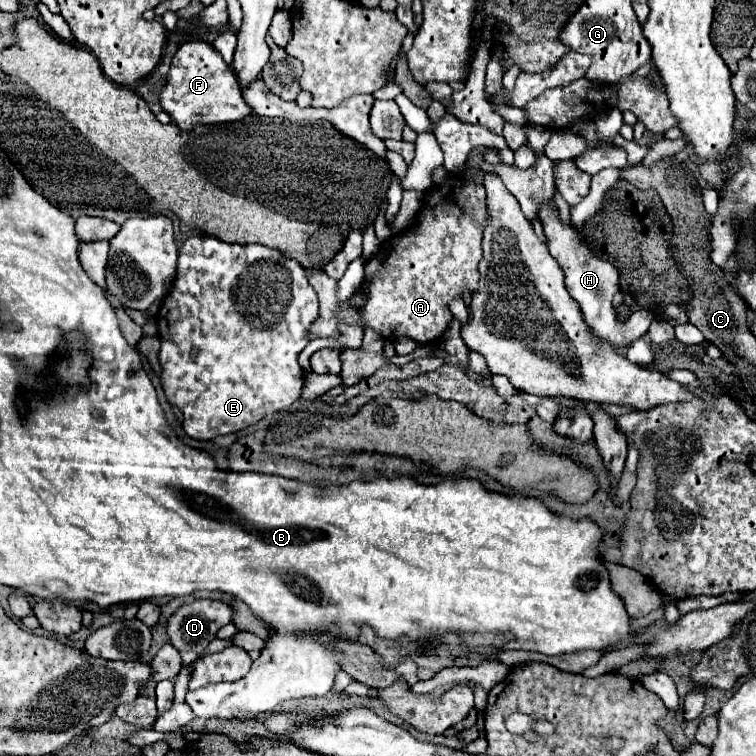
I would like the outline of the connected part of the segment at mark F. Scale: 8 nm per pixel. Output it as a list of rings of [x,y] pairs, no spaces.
[[[187,41],[179,47],[171,61],[167,83],[159,95],[159,101],[161,107],[171,115],[173,123],[183,131],[191,131],[193,125],[241,121],[243,117],[251,115],[241,91],[237,91],[233,69],[223,61],[221,53],[205,41]]]

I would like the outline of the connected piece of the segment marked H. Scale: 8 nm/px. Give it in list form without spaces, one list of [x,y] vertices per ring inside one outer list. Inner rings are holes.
[[[541,203],[539,207],[539,219],[543,225],[543,233],[547,237],[547,247],[551,255],[557,259],[565,273],[565,285],[569,295],[579,303],[583,319],[593,327],[593,335],[601,335],[601,339],[609,339],[613,347],[625,347],[631,341],[637,341],[643,337],[653,321],[653,313],[635,313],[627,323],[617,321],[615,309],[611,305],[613,295],[619,291],[619,271],[605,259],[597,255],[595,245],[589,239],[583,239],[583,235],[573,227],[565,225],[561,221],[559,209],[553,203]]]

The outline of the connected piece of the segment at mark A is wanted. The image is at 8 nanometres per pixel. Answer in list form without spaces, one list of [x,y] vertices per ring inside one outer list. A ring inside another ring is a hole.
[[[449,177],[443,189],[425,195],[427,199],[415,227],[391,235],[381,245],[381,253],[365,263],[361,291],[367,299],[361,311],[353,311],[347,301],[337,307],[337,281],[329,279],[323,271],[315,271],[309,277],[319,297],[319,319],[313,323],[313,339],[335,337],[339,317],[359,327],[373,327],[387,341],[409,337],[419,343],[433,343],[445,333],[451,321],[447,303],[463,295],[463,291],[471,293],[473,287],[477,287],[477,265],[483,253],[481,227],[485,225],[485,189],[483,185],[465,185],[461,177]],[[451,179],[459,179],[459,187]]]

